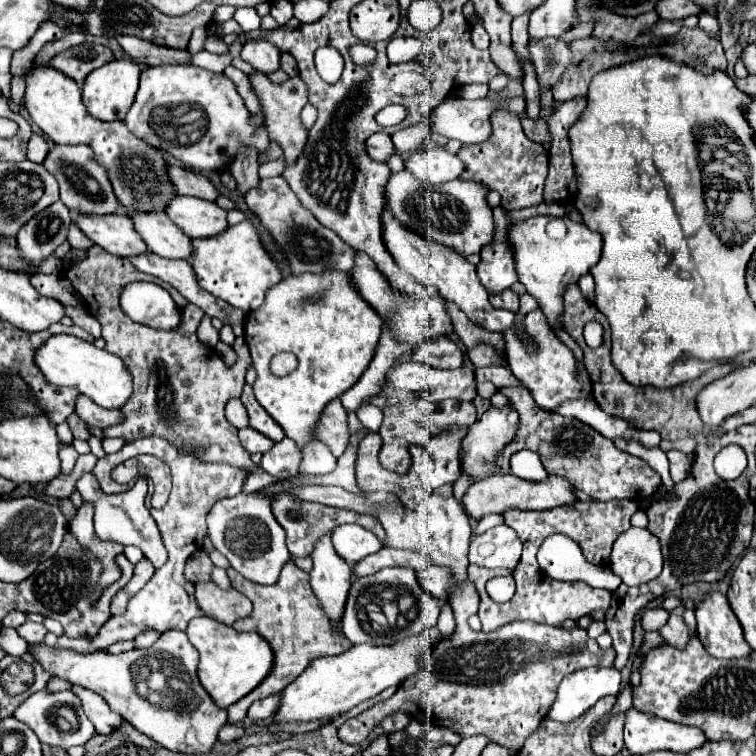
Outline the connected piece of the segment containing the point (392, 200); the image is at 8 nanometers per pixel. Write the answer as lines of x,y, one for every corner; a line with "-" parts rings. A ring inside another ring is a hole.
406,168
390,174
388,184
384,186
386,204
396,220
404,220
408,230
418,232
434,244
444,244
460,256
478,254
482,246
492,242
494,222
492,208
486,202
488,192
488,186
460,178
446,184
420,184

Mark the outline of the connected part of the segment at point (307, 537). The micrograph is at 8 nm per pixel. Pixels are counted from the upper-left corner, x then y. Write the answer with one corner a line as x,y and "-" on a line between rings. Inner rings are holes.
278,494
278,496
274,498
272,510
274,510
274,516
276,516
278,524
280,524
280,526
286,530
286,534
288,534
288,552
290,552
290,558
310,556
316,540
320,540
320,536
324,536
324,534
332,534
332,530
334,530
336,526
340,526
340,524
360,524
360,526
364,526
366,530
374,532
380,540
384,538
382,526
378,526
378,528
368,528
368,524
364,522
364,520
370,520
372,516
364,516
364,514
358,514
358,512
352,512
352,510
344,510
344,508
330,508
330,506
324,506
324,504
304,502
304,500
292,498
290,494
284,494
284,496

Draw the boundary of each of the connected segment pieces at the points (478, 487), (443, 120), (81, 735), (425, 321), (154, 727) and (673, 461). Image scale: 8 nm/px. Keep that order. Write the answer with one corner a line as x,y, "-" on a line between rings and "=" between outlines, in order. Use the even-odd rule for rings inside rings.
514,474
488,476
488,478
472,484
468,488
468,492
464,494
466,512
474,520
482,518
484,514
498,514
498,512
506,512
512,508
518,508
518,510
550,510
550,508
568,506
568,504
576,504
576,502
578,502
578,498
572,492
572,484
566,478
560,478
554,474
550,474
546,480
540,480
540,482
524,480
524,478
518,478
=
516,96
516,98
510,98
510,100
490,100
490,98
484,98
484,100
464,100
464,98
456,98
456,100
450,100
446,104
440,104
434,114
430,116
430,126
432,126
432,132
434,134
444,134
446,138
454,138
454,140
460,140
464,144
480,144
484,140
490,138
492,134
492,126
490,126
490,114
500,108
500,110
510,110
510,112
522,112
526,108
526,100
524,96
=
40,690
34,692
32,696
28,696
14,712
14,718
24,722
42,744
48,746
56,746
56,748
70,748
70,746
84,746
96,732
92,722
86,718
80,700
64,690
64,692
48,692
48,690
-
60,706
72,706
76,710
78,716
78,724
80,728
74,732
62,732
56,728
56,724
50,722
50,708
60,708
=
356,252
356,266
352,268
352,282
356,284
358,292
364,296
364,300
368,304
372,304
372,308
382,316
382,318
390,318
392,320
392,328
396,332
396,338
400,342
408,342
410,346
418,346
424,338
428,336
438,336
438,334
452,334
454,326
452,326
452,318
446,312
446,302
444,300
416,300
416,298
408,298
408,296
400,296
396,290
392,292
392,288
388,286
386,278
378,272
378,268
374,266
374,262
364,254
364,252
=
168,630
160,634
160,638
148,648
148,650
130,650
124,654
108,654
108,652
94,652
94,654
78,654
74,650
60,650
48,648
46,644
38,644
30,648
40,664
52,672
58,678
68,680
70,684
80,684
96,694
100,694
114,712
118,712
124,720
128,720
138,732
146,734
160,746
172,750
172,752
182,752
182,754
200,754
208,752
214,742
218,740
218,730
228,722
226,710
216,708
208,692
204,692
200,680
198,680
198,654
196,648
190,644
188,636
180,630
-
152,654
164,654
164,658
176,658
178,668
182,660
186,660
186,666
190,666
190,696
186,696
184,702
178,702
174,708
160,708
150,704
148,700
140,698
136,692
136,684
132,678
132,664
152,656
=
668,450
666,456
670,460
670,476
672,476
674,484
682,482
684,476
688,476
688,470
690,470
688,456
684,452
680,452
680,450

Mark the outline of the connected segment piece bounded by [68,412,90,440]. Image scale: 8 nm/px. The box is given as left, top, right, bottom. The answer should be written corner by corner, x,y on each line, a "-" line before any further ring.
72,412
72,416
68,418
68,424
70,424
70,430
72,430
74,438
80,438
80,440
88,440
88,438
90,438
88,428
86,428
84,422
76,416
76,412

